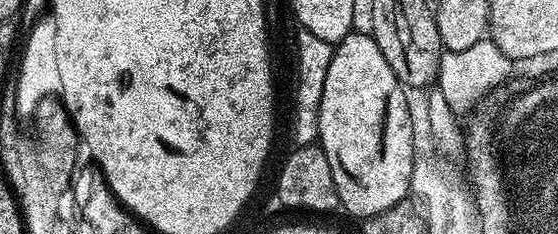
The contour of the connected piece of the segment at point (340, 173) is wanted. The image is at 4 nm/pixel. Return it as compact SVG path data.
M351 30L334 45L332 62L328 62L328 74L324 77L324 94L318 111L317 143L332 166L332 182L336 182L339 205L358 218L379 216L410 196L413 166L413 132L409 120L411 105L406 104L407 89L388 66L380 46L376 46L369 31Z

